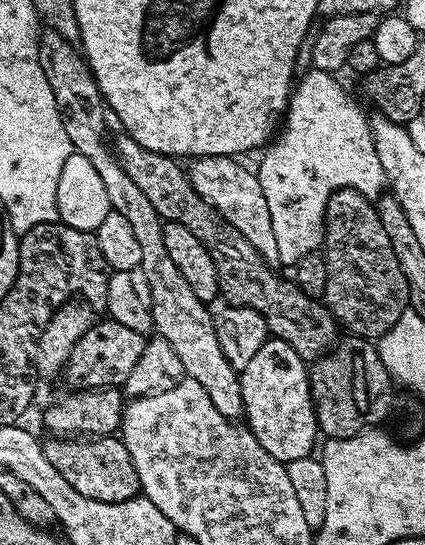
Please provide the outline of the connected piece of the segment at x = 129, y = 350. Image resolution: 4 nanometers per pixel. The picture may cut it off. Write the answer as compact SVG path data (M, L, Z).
M106 317L96 321L76 341L76 349L68 357L64 368L64 380L70 389L93 389L95 387L121 388L126 382L128 373L132 373L132 365L140 361L140 353L144 353L146 339L136 329L128 329L128 325L120 325L115 319Z

